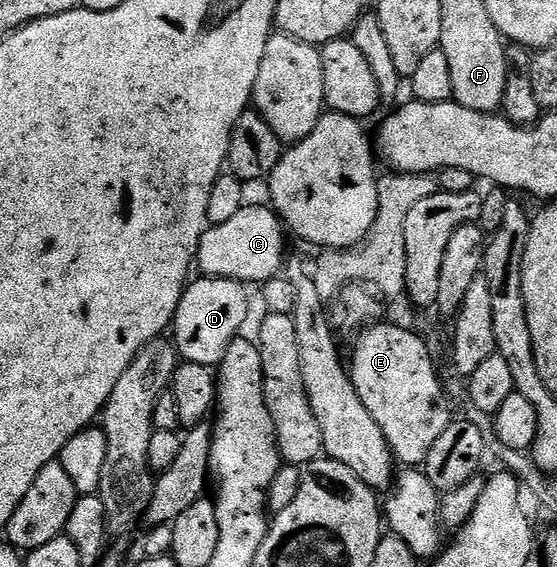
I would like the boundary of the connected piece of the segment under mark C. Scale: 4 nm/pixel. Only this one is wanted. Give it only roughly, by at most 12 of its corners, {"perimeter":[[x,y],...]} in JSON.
{"perimeter":[[272,206],[212,224],[196,266],[264,285],[282,274],[286,228]]}

